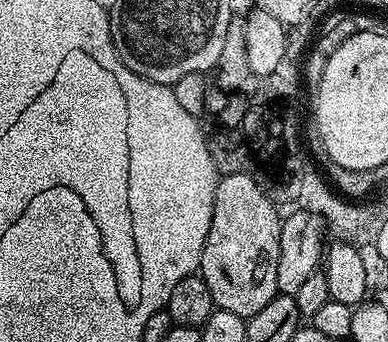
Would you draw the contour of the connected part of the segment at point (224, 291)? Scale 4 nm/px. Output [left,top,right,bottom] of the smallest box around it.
[200,174,282,320]

